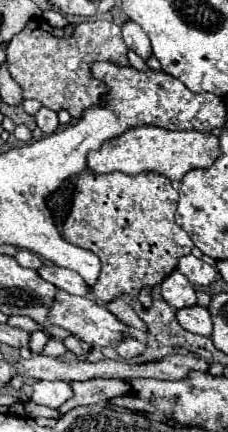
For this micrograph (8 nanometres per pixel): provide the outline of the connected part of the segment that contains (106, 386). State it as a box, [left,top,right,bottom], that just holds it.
[65,379,133,411]

